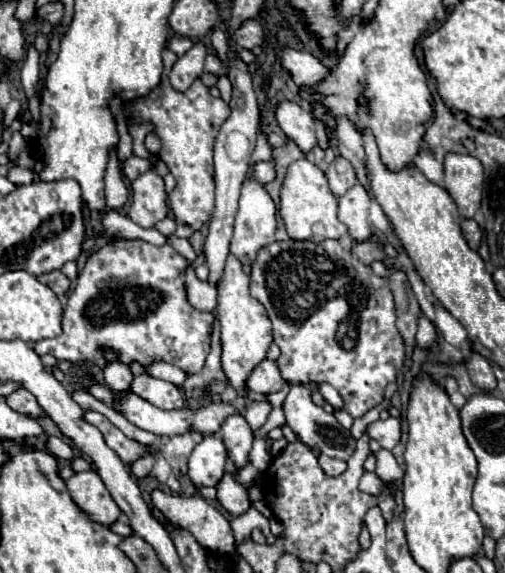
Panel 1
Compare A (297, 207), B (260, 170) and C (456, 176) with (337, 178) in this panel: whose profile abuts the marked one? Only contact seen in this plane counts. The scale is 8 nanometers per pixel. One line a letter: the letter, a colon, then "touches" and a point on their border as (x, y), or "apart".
A: touches (328, 184)
B: apart
C: apart

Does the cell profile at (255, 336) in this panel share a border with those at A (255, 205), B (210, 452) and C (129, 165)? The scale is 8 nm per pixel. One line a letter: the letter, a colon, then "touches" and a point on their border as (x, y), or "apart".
A: touches (237, 258)
B: apart
C: apart

